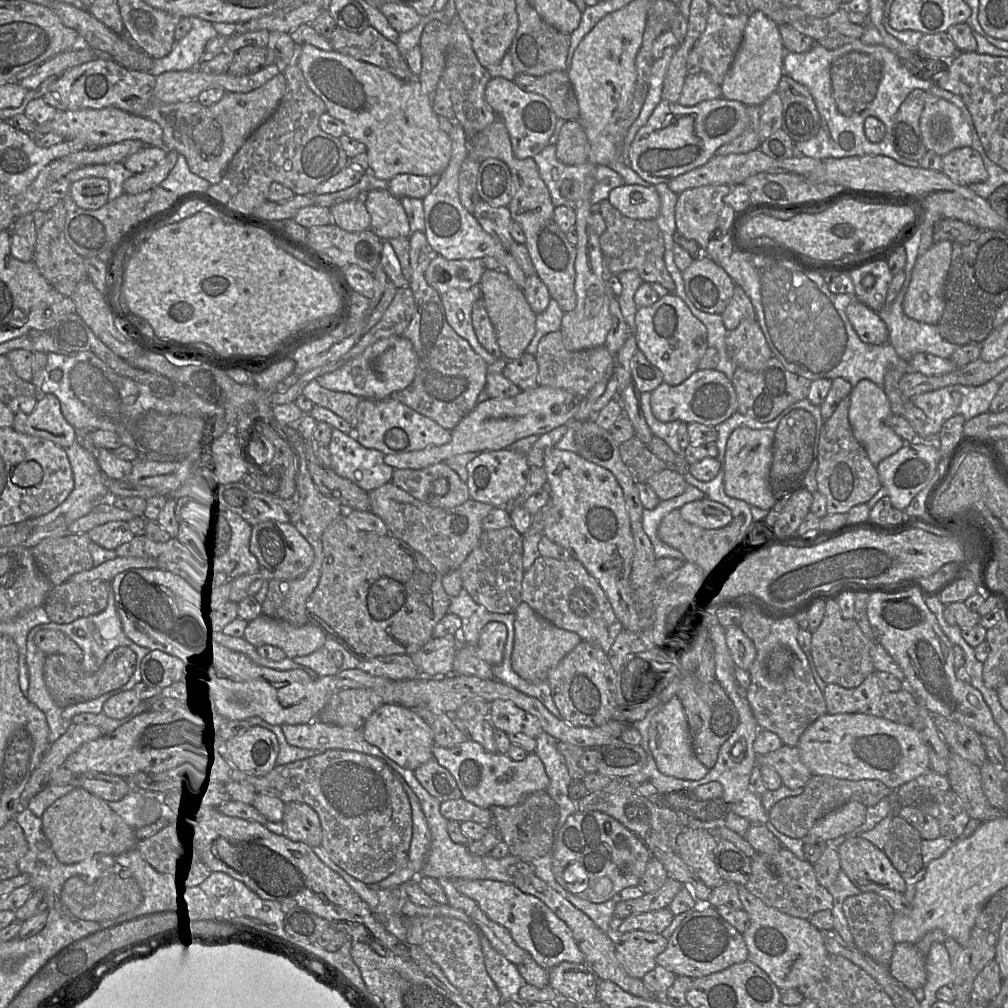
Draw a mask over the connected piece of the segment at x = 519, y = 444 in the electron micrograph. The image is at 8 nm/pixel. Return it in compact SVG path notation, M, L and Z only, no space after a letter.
M562 425L543 435L531 435L522 438L506 449L526 454L530 467L543 467L545 450L555 447L568 427L569 425Z

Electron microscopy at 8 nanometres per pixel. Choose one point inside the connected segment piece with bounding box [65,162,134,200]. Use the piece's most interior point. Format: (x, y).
(115, 173)

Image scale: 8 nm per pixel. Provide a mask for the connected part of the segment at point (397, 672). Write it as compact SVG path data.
M387 655L360 660L358 669L373 676L389 680L408 680L419 676L419 672L409 655Z

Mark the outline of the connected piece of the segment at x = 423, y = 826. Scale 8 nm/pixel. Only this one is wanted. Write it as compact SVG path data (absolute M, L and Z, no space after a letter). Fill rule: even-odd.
M394 770L393 773L407 793L411 804L413 834L409 848L407 865L404 868L390 874L378 883L367 884L376 890L401 886L410 880L416 880L418 877L420 877L420 871L424 866L431 845L430 830L418 797L413 792L411 787L400 776L400 774Z

